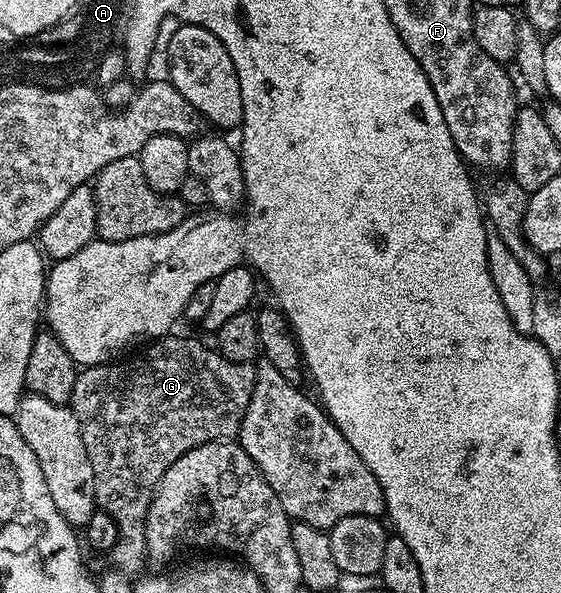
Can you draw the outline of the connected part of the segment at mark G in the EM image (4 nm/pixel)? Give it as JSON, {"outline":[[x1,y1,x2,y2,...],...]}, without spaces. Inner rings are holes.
{"outline":[[174,334,172,337,162,338,160,341,150,342,153,344,150,345,149,352,147,352,146,355,139,356,138,359,129,359,126,363,120,363,121,361,100,363,94,367,78,370,71,400,73,412,81,426,83,445,87,449,87,457,91,461,93,481,99,488,100,510,106,511,115,521,115,525,119,525,119,541,115,545,115,549,111,552,111,559,113,559,112,566,116,568,116,570,122,571,124,575,130,577,140,576,143,571,141,566,146,566,147,563,147,556,145,554,145,550,147,549,147,537,145,536,147,513,153,500,153,492,156,491,159,481,163,477,163,473,167,473,170,465,175,461,179,461,179,457,183,457,183,453,187,453,199,445,218,441,236,440,241,434,241,422,245,416,245,410,247,409,249,398,255,385,255,373,257,369,253,363,227,361,227,357,223,357,212,346,204,347,197,339,184,339,183,336,176,335,177,334]]}

